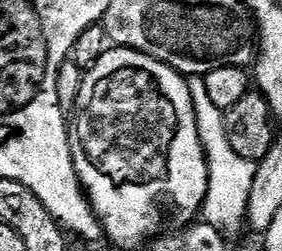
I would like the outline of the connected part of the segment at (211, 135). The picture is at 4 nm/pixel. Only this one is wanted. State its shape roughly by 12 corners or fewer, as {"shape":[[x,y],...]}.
{"shape":[[204,76],[188,77],[209,163],[203,220],[242,223],[257,165],[231,150]]}

